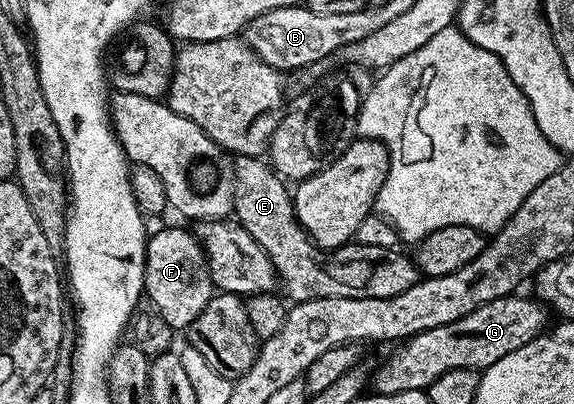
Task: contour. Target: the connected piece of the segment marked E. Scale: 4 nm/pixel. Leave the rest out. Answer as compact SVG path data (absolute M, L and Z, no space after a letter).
M241 159L235 165L235 196L233 213L237 224L242 225L267 251L271 263L277 269L280 288L285 288L284 296L290 302L310 301L311 299L327 299L328 297L374 297L387 299L395 295L403 295L407 287L415 287L419 280L417 262L412 256L400 253L400 248L384 249L374 245L358 245L350 243L328 251L321 248L309 232L297 222L293 210L293 199L290 190L285 190L286 182L275 172L272 164L265 159Z

